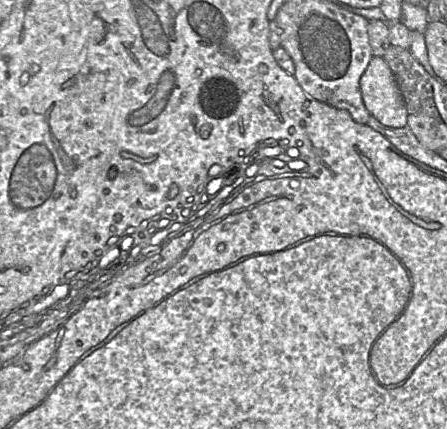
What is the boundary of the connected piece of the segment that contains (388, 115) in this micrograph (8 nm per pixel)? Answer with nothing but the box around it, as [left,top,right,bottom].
[360,56,407,128]

